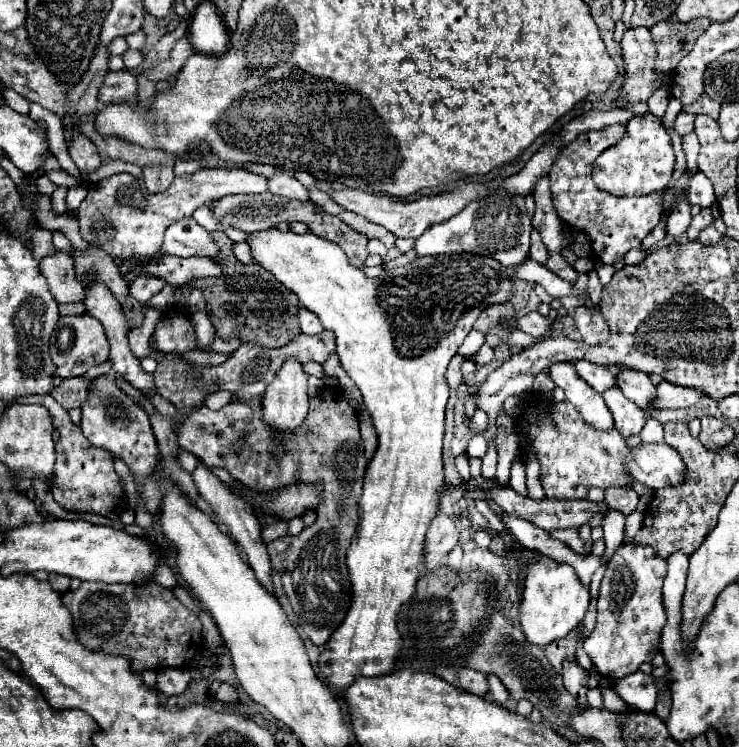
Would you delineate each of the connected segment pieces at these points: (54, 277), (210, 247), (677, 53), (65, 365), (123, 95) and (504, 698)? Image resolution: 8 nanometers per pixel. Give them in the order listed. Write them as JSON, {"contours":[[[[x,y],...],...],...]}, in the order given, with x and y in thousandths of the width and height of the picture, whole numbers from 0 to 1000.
{"contours":[[[[76,337],[73,343],[60,345],[54,351],[54,364],[65,375],[65,386],[80,407],[116,402],[116,386],[111,378],[106,378],[100,348],[92,340]]],[[[249,292],[227,303],[227,311],[222,313],[219,340],[246,343],[246,345],[257,343],[287,345],[295,340],[295,332],[273,303],[268,303],[260,292]]],[[[904,24],[882,35],[882,51],[888,56],[890,78],[888,78],[888,96],[909,99],[917,83],[931,75],[942,51],[961,35],[961,27],[945,24],[931,32],[917,29],[915,24]]],[[[119,420],[84,423],[78,428],[78,436],[70,444],[70,455],[68,455],[68,471],[70,471],[70,482],[76,487],[76,503],[84,503],[84,506],[106,503],[106,487],[133,490],[133,487],[143,485],[146,469],[149,469],[149,461],[146,461],[138,434],[127,423],[119,423]]],[[[160,94],[160,96],[146,96],[141,104],[141,112],[135,115],[133,134],[138,139],[152,137],[181,137],[184,134],[184,104],[173,94]]],[[[658,902],[658,910],[660,910],[660,929],[655,934],[682,945],[690,934],[687,926],[682,926],[682,916],[677,916],[677,910],[671,910],[671,905],[666,905],[666,902]]]]}

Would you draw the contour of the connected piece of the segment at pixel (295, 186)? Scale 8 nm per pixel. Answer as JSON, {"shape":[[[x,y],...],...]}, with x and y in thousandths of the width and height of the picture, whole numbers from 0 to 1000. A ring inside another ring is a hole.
{"shape":[[[376,230],[373,236],[365,238],[365,257],[387,262],[392,268],[406,268],[409,273],[419,273],[419,260],[417,254],[390,230]]]}

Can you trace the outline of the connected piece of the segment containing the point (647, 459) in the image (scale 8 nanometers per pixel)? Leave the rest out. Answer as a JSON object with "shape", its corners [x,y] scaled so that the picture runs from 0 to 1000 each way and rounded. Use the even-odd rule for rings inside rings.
{"shape":[[[717,530],[706,546],[709,557],[701,570],[714,586],[706,586],[704,597],[706,602],[720,600],[728,608],[731,645],[742,667],[793,667],[798,651],[815,656],[823,651],[850,651],[855,640],[882,656],[926,648],[926,616],[899,592],[850,600],[839,578],[817,578],[793,570],[779,546],[766,535],[742,541],[736,533]]]}

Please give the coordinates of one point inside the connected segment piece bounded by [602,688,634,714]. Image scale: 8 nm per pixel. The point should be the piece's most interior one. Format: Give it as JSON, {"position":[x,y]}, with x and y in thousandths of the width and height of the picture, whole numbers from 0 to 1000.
{"position":[827,937]}

